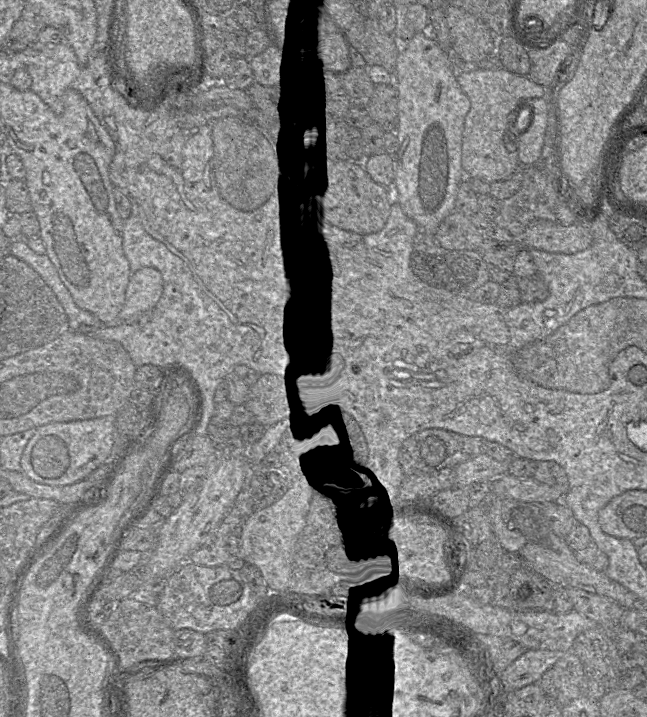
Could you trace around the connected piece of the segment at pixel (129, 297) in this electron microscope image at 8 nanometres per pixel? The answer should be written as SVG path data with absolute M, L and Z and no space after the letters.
M143 267L131 274L119 322L126 322L137 314L153 310L162 293L163 279L156 268Z

